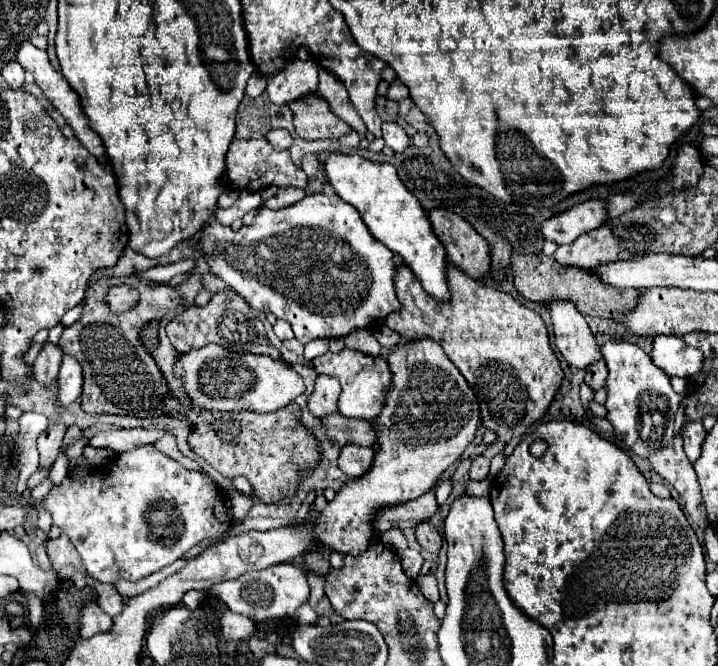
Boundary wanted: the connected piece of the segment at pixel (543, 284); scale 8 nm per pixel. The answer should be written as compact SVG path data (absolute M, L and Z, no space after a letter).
M516 256L512 260L512 272L514 272L514 284L520 296L524 296L526 300L540 302L540 304L550 304L554 300L568 300L586 316L600 316L600 318L624 316L626 312L634 310L638 296L642 296L642 290L610 288L590 272L574 266L568 268L560 266L554 258L548 256Z

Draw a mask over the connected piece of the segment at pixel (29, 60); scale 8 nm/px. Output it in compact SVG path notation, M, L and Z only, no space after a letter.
M24 40L24 44L18 48L16 62L18 62L18 64L22 64L22 68L24 68L24 70L32 72L34 80L38 82L38 86L44 90L44 94L46 94L46 96L48 96L48 100L56 106L56 110L58 110L58 112L62 112L62 116L64 116L64 118L68 120L68 124L72 126L74 136L76 136L76 138L78 138L78 140L80 140L80 142L88 148L88 152L90 152L90 154L94 154L98 160L106 162L106 166L110 166L110 164L108 164L108 158L106 158L106 154L104 154L102 140L96 136L96 132L94 132L92 128L88 128L88 118L86 118L86 114L82 114L80 100L78 100L76 92L68 86L68 82L62 78L62 74L60 74L58 70L54 70L54 68L52 68L52 64L50 64L50 60L48 60L48 56L46 56L46 50L40 50L40 48L36 48L30 40Z

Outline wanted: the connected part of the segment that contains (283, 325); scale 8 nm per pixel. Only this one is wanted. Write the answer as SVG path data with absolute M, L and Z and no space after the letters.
M278 320L278 322L274 324L274 332L276 332L276 336L278 336L280 340L290 340L290 338L294 338L292 326L290 326L286 320Z

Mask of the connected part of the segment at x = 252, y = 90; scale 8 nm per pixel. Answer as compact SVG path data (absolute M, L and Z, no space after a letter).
M254 72L254 74L250 76L250 80L248 80L246 94L248 94L250 98L256 98L256 96L260 96L264 90L266 90L266 76L262 76L260 72Z

